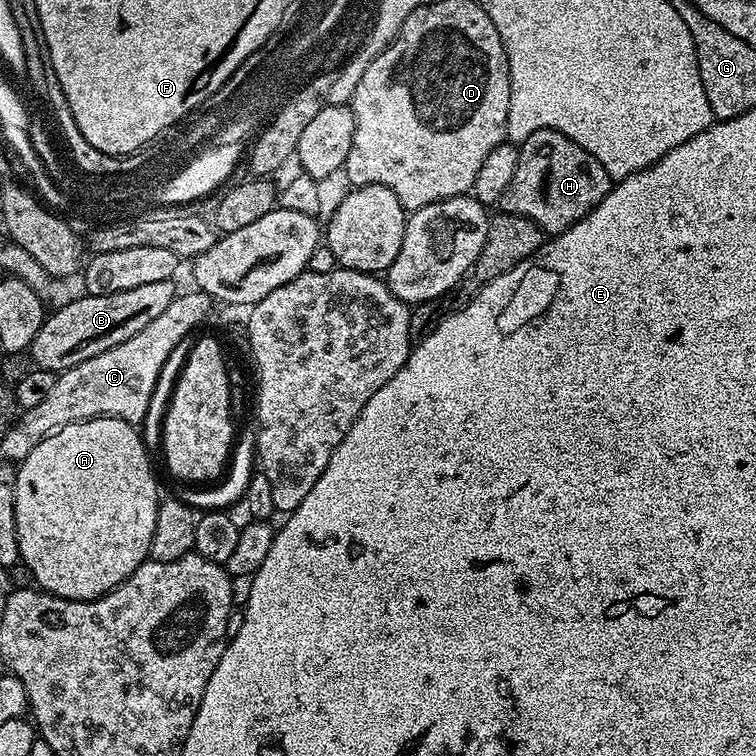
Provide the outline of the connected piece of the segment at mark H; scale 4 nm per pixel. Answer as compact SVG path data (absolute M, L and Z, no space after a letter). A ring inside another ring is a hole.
M552 128L534 130L530 138L519 145L518 167L514 169L514 178L506 186L499 207L515 216L524 216L532 220L545 234L559 234L578 222L612 189L610 174L582 146L578 146L561 132Z

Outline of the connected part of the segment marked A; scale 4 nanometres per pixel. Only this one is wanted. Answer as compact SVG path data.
M99 416L93 420L78 420L74 424L68 424L64 428L60 428L54 434L50 434L42 442L38 442L38 446L34 446L34 450L30 450L30 454L24 460L19 461L18 467L14 472L14 483L16 485L16 529L18 530L18 550L20 551L20 559L23 567L28 567L28 572L33 576L35 587L49 592L52 596L61 596L67 600L96 600L99 596L104 596L111 588L116 588L125 580L130 578L130 574L134 574L134 570L138 570L138 566L149 559L148 551L150 550L150 538L154 538L154 522L156 521L156 505L160 503L161 493L156 493L156 476L152 473L152 460L148 457L148 452L144 449L144 444L140 441L140 436L135 427L126 423L124 420L119 420L113 416Z

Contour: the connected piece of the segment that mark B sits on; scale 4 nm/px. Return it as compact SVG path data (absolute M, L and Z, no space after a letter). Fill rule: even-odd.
M171 279L134 286L134 290L122 290L118 294L80 294L77 300L62 305L53 316L52 313L45 315L44 324L32 340L31 363L59 374L78 366L78 362L86 362L86 358L94 358L94 354L102 354L102 350L110 350L110 346L118 346L118 342L126 342L126 338L134 338L138 330L154 322L154 318L174 302L178 295L176 283Z

